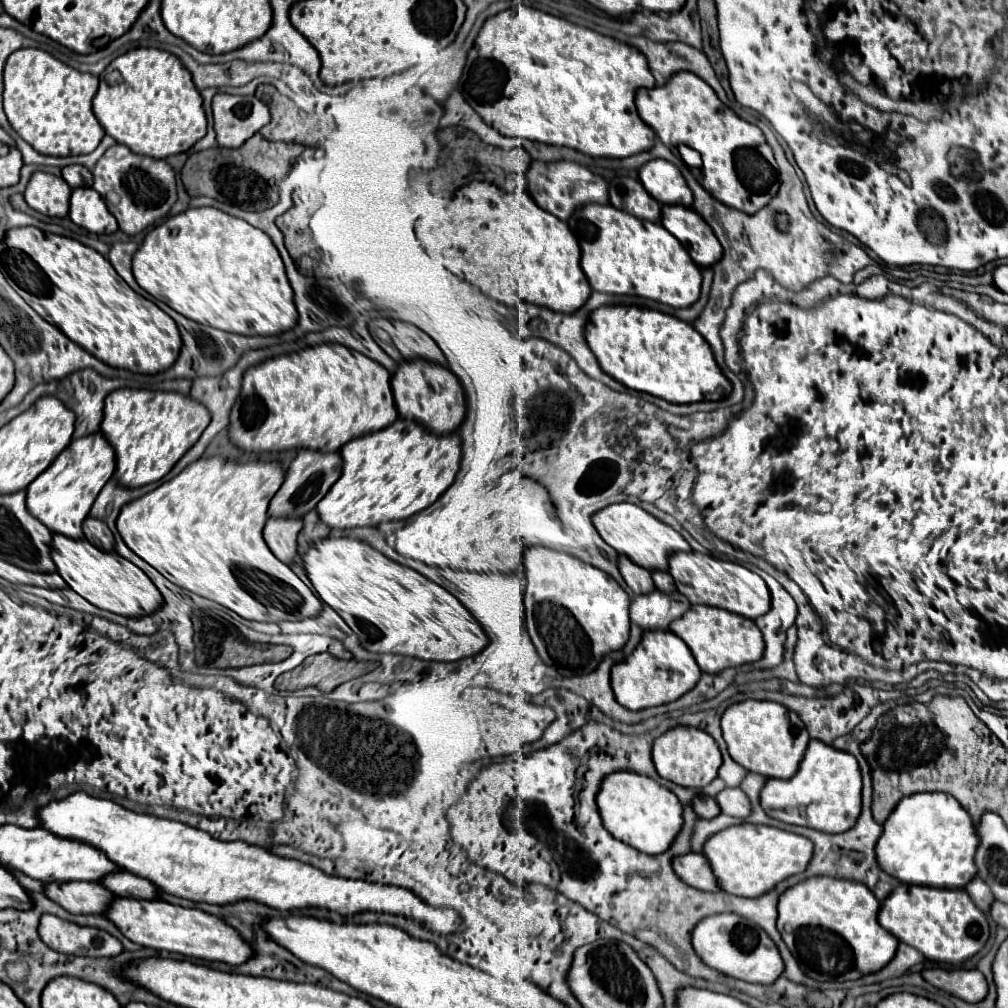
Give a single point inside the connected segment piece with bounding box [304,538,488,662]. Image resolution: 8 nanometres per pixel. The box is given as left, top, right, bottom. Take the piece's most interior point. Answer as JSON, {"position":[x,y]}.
{"position":[393,609]}

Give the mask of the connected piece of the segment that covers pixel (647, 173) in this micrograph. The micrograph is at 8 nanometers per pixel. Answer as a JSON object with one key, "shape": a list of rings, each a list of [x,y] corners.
{"shape":[[[652,160],[640,170],[640,182],[662,204],[692,206],[692,192],[680,170],[668,160]]]}

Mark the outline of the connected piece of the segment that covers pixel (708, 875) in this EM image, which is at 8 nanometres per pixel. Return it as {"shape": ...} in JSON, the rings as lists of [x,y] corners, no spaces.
{"shape":[[[690,852],[686,856],[674,858],[674,870],[686,884],[690,884],[694,888],[708,890],[708,892],[720,890],[718,880],[710,868],[710,862],[704,854]]]}

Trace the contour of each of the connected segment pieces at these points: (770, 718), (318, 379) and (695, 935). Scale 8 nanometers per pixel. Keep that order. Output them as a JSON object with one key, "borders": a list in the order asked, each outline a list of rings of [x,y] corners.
{"borders":[[[[744,700],[732,704],[722,714],[722,732],[730,756],[746,770],[762,774],[766,778],[794,776],[810,742],[808,730],[796,712],[790,712],[782,704],[764,700]]],[[[320,344],[294,354],[268,358],[262,364],[246,370],[240,396],[230,412],[228,440],[246,452],[284,452],[292,448],[338,452],[346,442],[368,432],[382,430],[396,418],[398,412],[392,398],[390,374],[386,368],[362,356],[360,352],[348,350],[346,346]]],[[[734,912],[702,918],[692,930],[692,946],[706,966],[744,982],[772,984],[784,972],[784,962],[770,936],[756,922]]]]}

